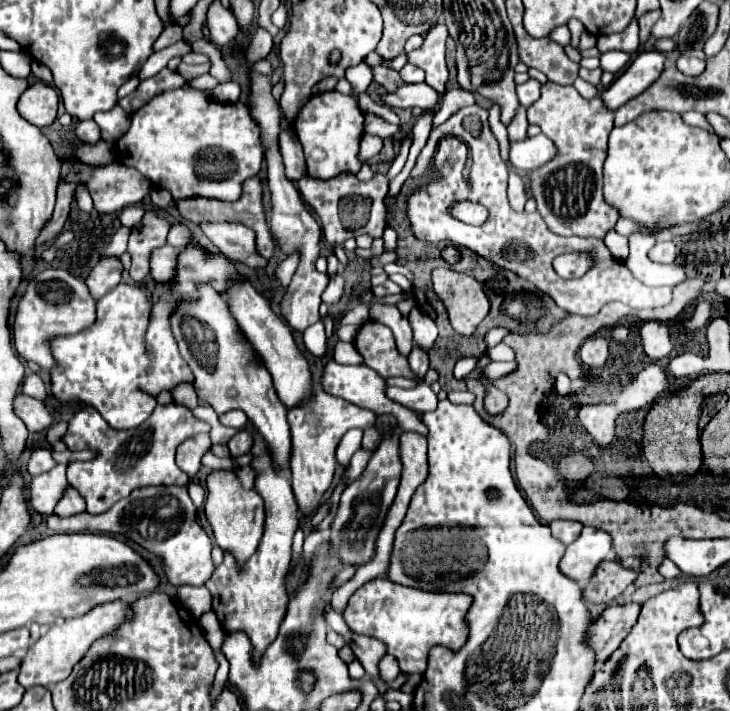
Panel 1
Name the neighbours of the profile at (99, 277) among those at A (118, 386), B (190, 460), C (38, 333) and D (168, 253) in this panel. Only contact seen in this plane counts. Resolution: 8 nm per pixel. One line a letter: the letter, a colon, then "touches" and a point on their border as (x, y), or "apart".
A: touches (109, 291)
B: apart
C: touches (89, 290)
D: apart

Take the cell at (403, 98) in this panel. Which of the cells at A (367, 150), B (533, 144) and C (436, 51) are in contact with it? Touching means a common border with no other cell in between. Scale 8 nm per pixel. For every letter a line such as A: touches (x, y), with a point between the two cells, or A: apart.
A: apart
B: apart
C: touches (433, 87)

